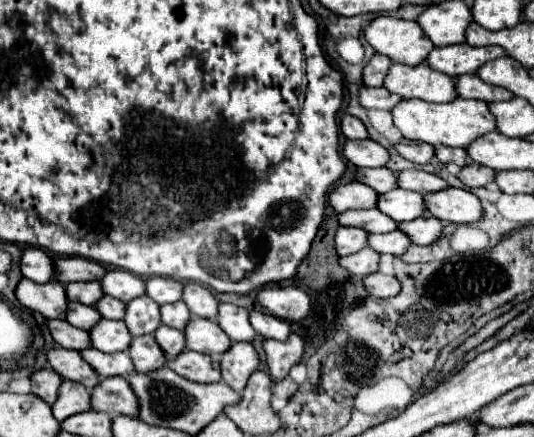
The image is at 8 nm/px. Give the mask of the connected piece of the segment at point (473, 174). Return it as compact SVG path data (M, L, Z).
M467 161L467 165L459 171L457 177L467 187L485 187L489 181L495 179L495 171L481 167L481 165L475 165L473 161Z

